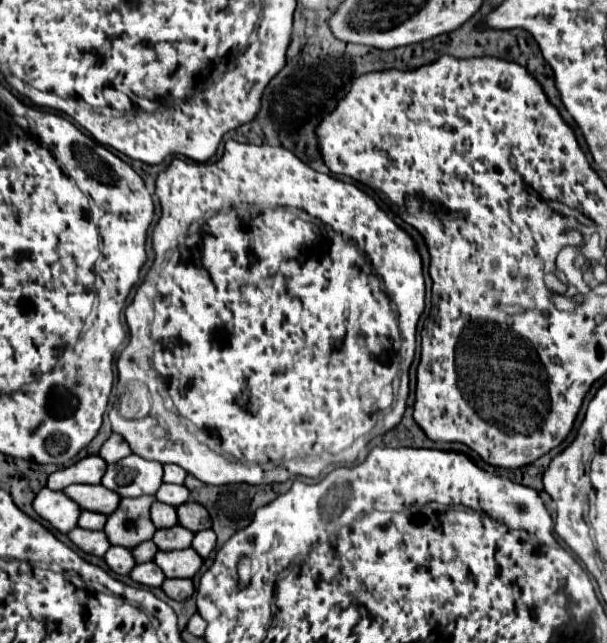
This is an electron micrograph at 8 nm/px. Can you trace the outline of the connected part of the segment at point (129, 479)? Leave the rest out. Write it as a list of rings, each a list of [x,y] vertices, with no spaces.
[[[127,456],[117,464],[109,464],[101,484],[121,498],[137,498],[143,494],[153,496],[163,484],[163,466],[141,456]]]

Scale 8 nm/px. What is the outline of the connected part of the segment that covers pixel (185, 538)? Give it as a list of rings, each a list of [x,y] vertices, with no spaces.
[[[175,524],[167,530],[157,530],[153,536],[153,542],[159,550],[183,550],[189,548],[193,540],[193,532],[187,532],[183,526]]]

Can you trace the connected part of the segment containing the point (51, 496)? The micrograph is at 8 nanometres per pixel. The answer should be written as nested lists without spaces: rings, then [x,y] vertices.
[[[49,488],[39,490],[33,500],[33,510],[63,534],[77,526],[77,518],[81,514],[79,506],[73,500],[67,500],[63,492],[51,492]]]

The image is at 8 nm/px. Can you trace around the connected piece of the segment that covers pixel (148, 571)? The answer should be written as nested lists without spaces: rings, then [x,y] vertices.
[[[145,562],[145,564],[137,564],[131,572],[129,572],[129,578],[141,586],[147,586],[147,588],[159,588],[165,580],[161,568],[155,566],[155,562]]]

